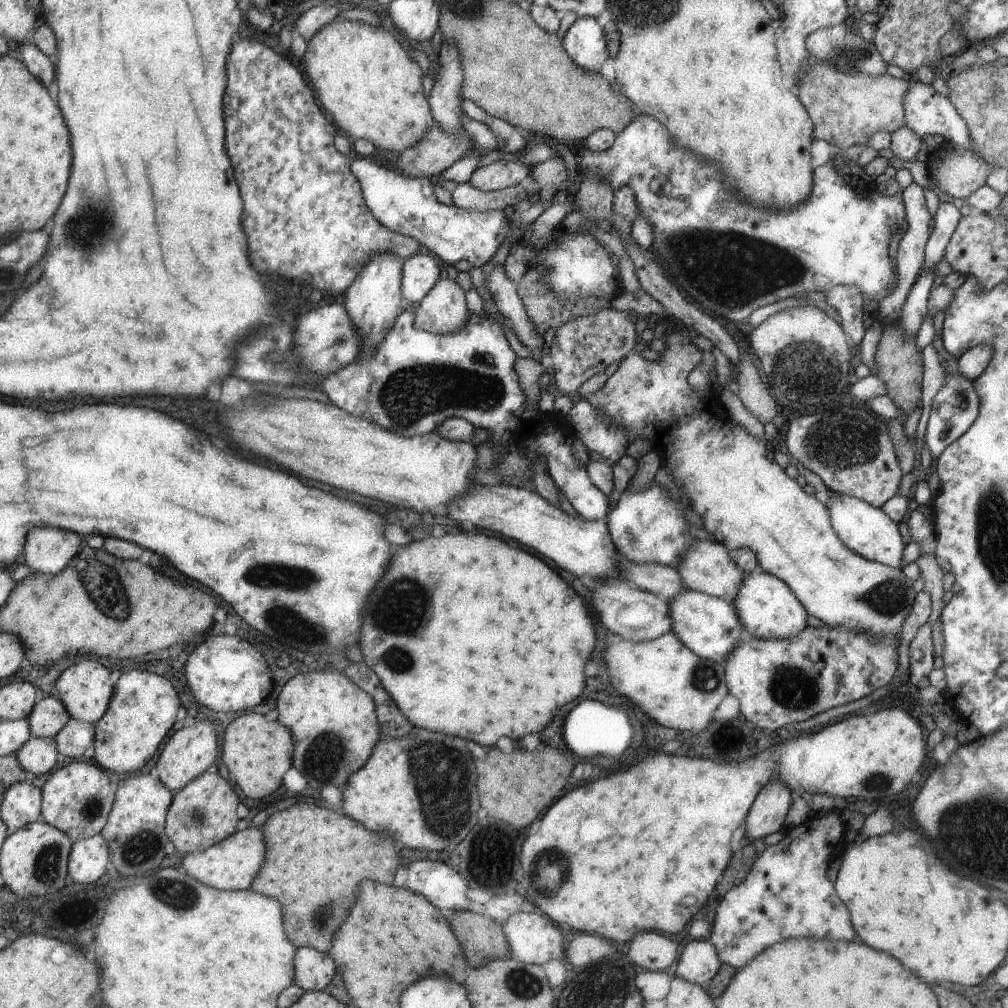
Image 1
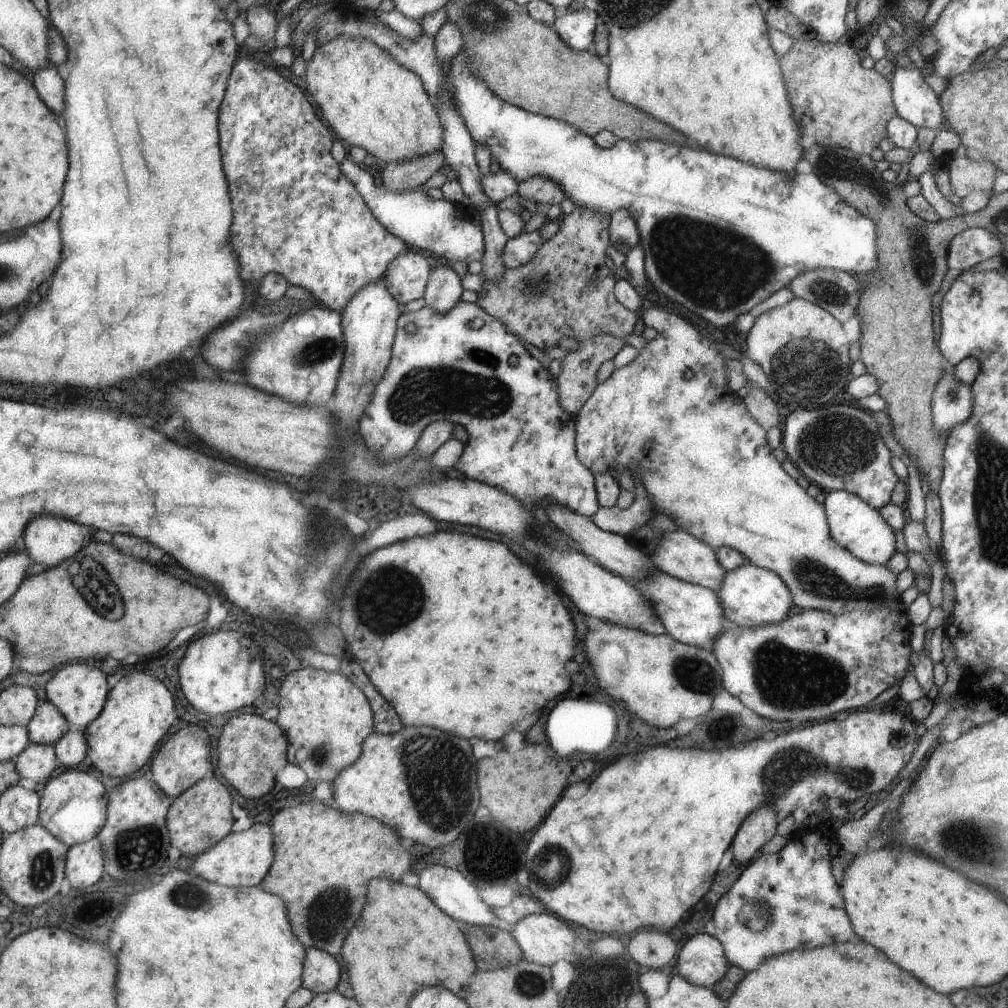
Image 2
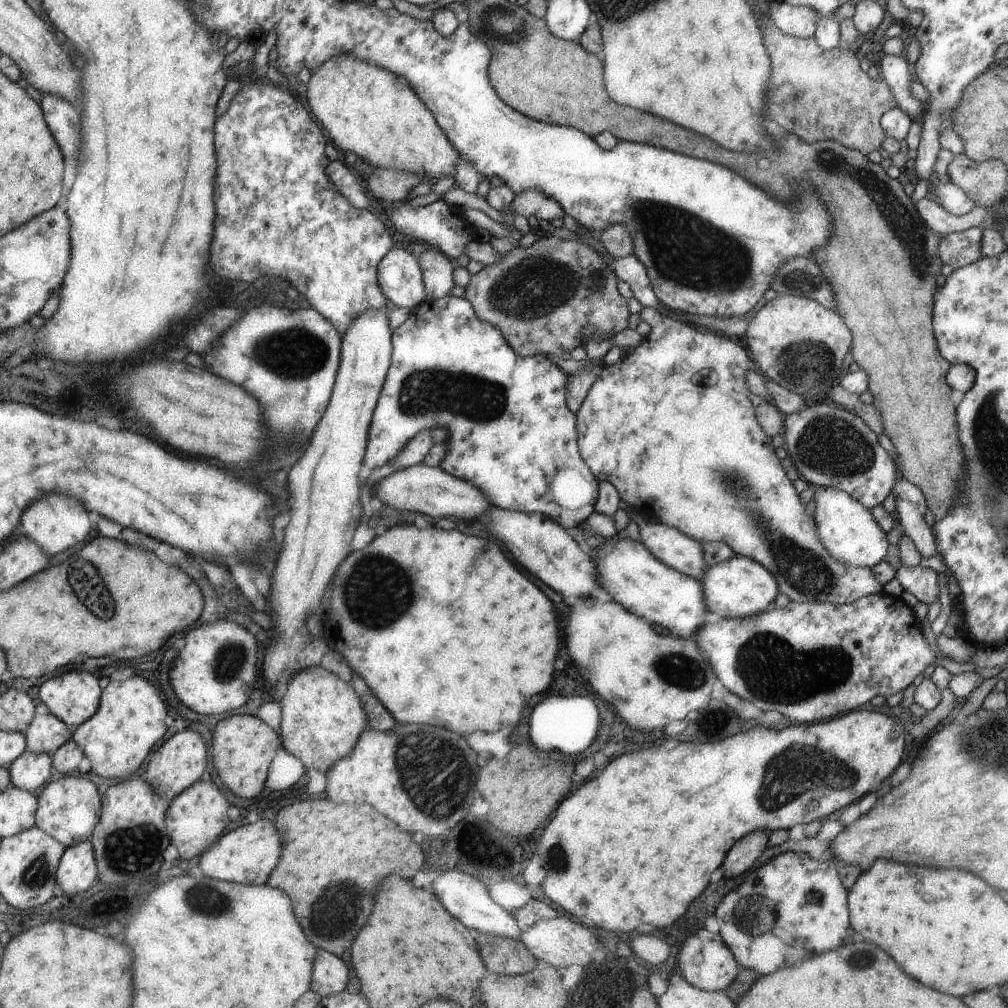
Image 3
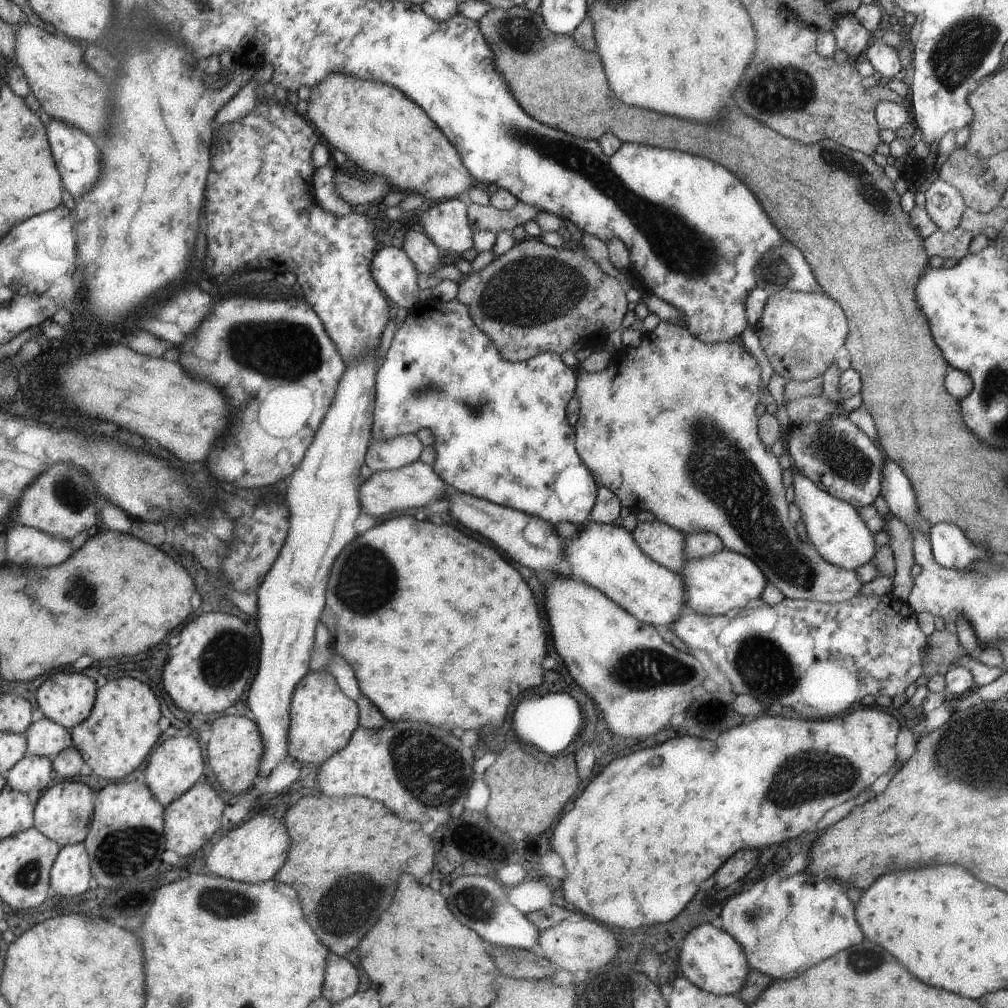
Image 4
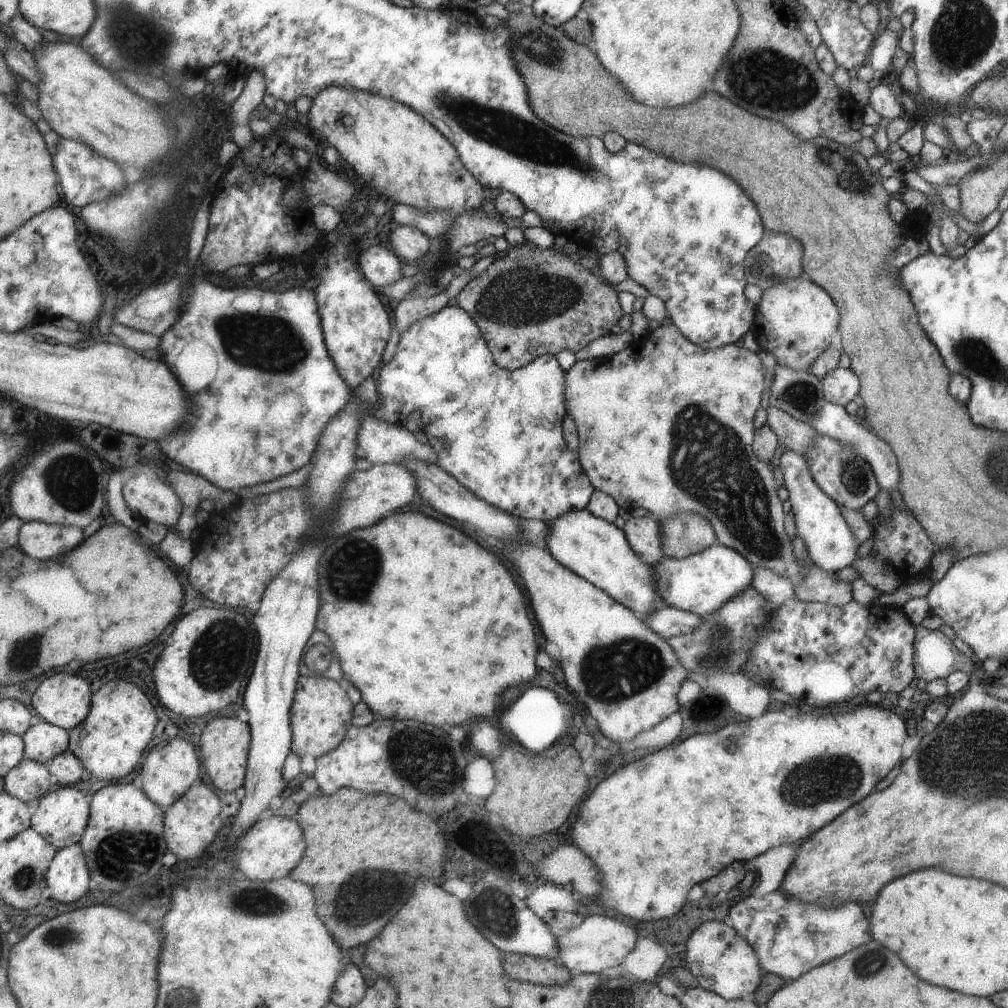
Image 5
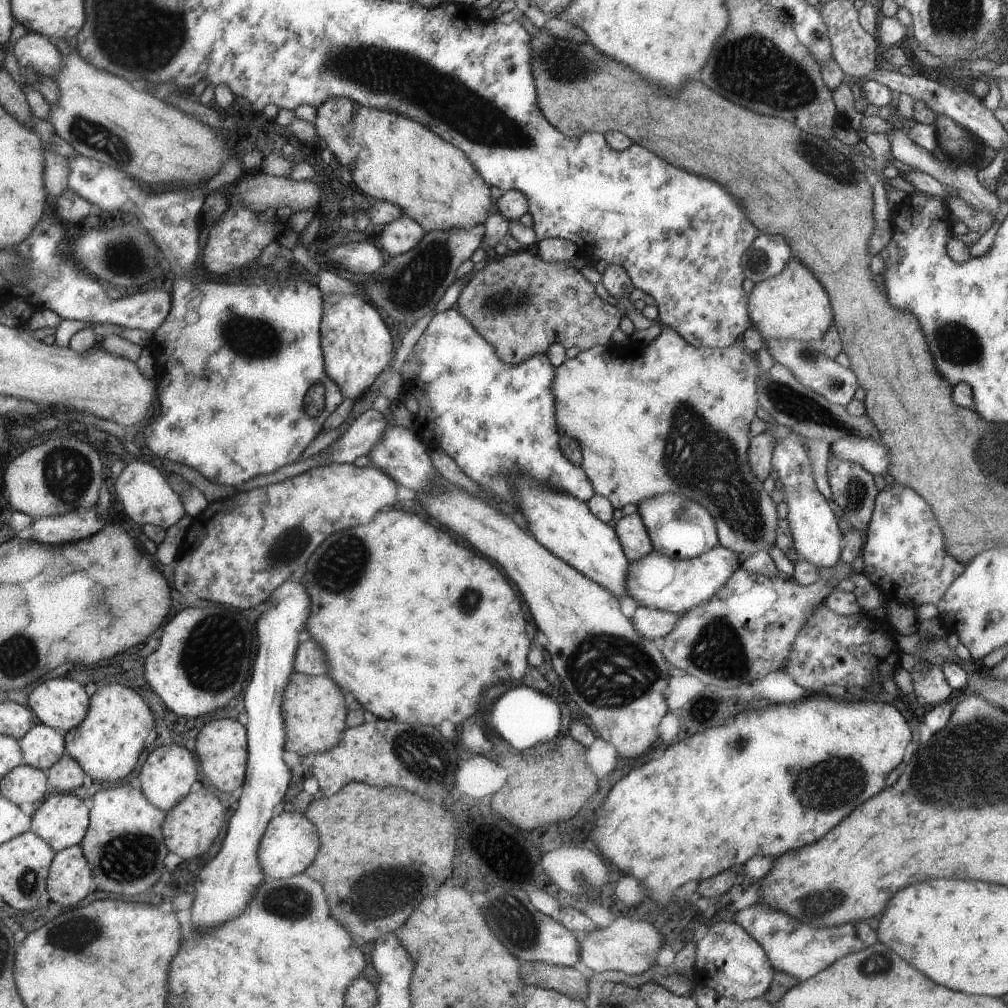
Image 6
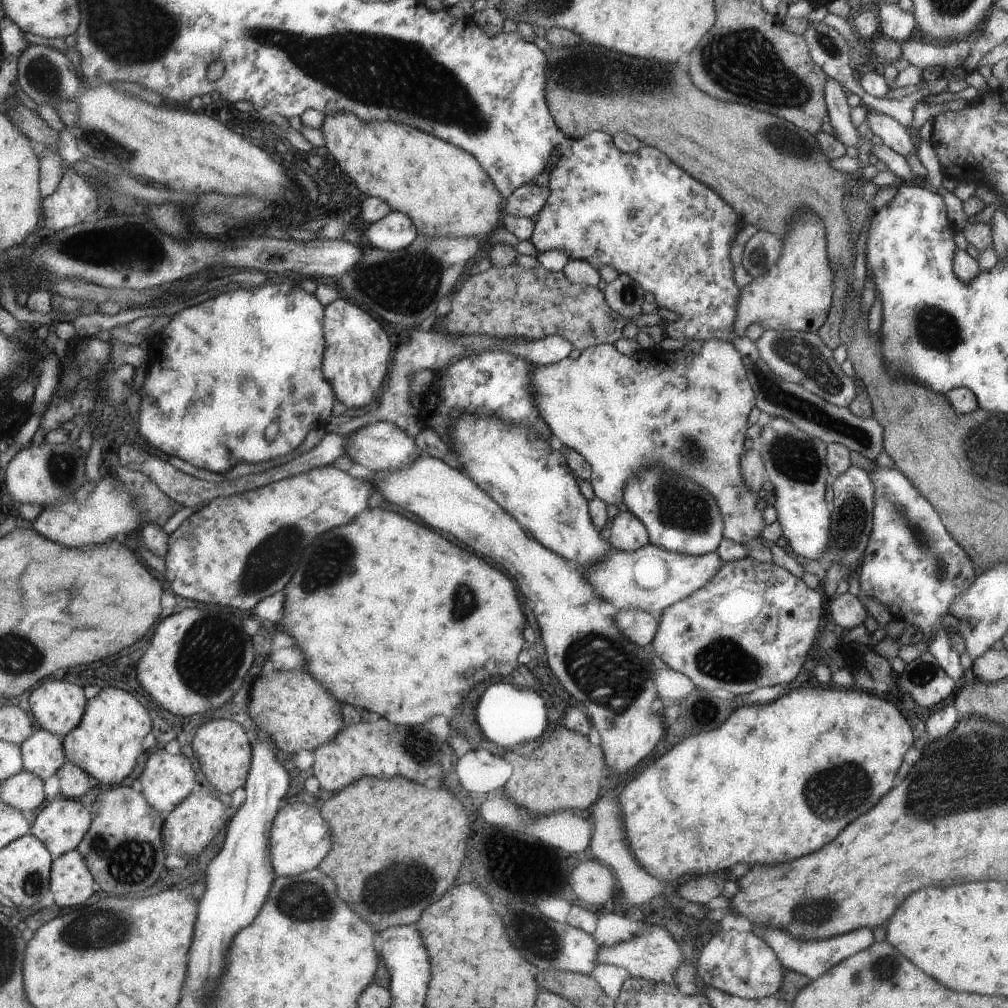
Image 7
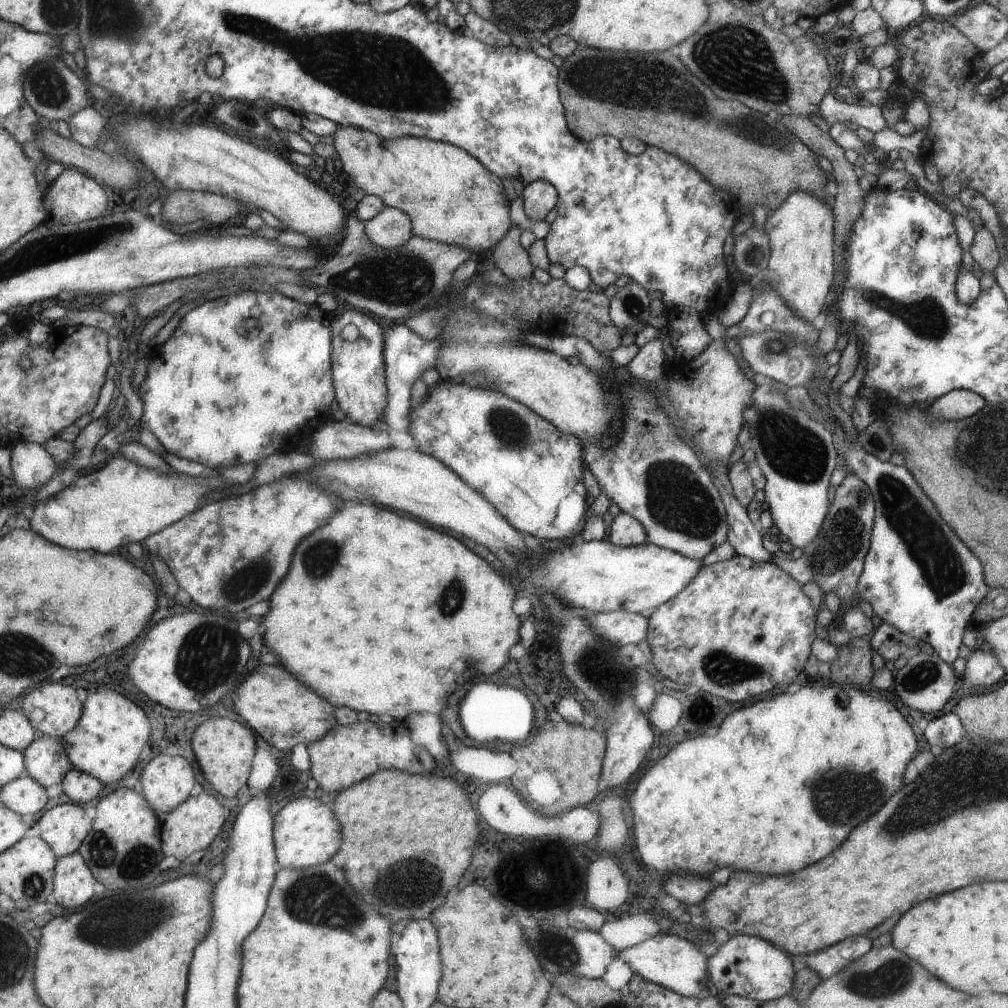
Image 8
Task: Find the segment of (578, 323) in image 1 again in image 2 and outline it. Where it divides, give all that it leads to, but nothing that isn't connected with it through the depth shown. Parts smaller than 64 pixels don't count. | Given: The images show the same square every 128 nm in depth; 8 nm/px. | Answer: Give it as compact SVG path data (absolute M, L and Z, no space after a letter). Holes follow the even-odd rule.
M598 334L597 336L578 341L579 348L569 352L567 356L561 358L560 372L556 376L559 385L559 402L562 403L563 410L567 414L575 416L577 411L596 387L596 372L606 360L613 356L625 344L623 338L617 338L608 334Z

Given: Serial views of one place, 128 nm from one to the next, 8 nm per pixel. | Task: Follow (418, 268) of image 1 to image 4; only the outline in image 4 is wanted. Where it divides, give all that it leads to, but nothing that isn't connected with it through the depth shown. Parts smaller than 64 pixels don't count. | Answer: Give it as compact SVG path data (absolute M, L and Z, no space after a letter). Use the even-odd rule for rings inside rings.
M388 246L375 250L370 268L378 288L398 307L408 310L421 300L417 268L402 249Z

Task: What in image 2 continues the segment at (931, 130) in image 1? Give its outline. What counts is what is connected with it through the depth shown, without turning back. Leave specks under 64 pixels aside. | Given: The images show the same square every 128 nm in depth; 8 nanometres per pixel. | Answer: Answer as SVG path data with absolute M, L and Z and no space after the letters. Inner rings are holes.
M894 65L888 79L896 114L903 120L934 131L948 127L938 96L925 84L918 68Z

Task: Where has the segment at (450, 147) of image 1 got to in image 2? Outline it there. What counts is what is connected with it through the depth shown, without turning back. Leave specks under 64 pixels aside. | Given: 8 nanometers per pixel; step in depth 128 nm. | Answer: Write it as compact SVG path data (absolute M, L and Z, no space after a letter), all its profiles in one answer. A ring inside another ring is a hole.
M440 150L418 159L389 161L381 170L380 178L382 185L390 191L417 189L443 164L444 156Z

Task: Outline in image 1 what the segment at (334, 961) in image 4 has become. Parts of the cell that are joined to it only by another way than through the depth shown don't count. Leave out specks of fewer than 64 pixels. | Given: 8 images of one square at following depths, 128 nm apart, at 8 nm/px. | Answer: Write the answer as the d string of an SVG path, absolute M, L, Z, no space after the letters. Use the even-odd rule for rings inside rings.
M296 947L292 960L293 984L304 991L323 991L336 973L336 966L327 953L311 947Z

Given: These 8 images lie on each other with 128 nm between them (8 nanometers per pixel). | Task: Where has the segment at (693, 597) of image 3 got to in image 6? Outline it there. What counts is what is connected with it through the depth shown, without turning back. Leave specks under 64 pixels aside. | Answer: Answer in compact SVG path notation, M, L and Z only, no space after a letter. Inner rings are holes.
M517 477L514 482L518 486L516 506L526 520L527 532L551 554L563 559L563 562L570 564L588 579L619 596L626 596L629 560L614 528L607 526L591 510L587 510L585 501L571 497L570 494L557 492L525 477Z

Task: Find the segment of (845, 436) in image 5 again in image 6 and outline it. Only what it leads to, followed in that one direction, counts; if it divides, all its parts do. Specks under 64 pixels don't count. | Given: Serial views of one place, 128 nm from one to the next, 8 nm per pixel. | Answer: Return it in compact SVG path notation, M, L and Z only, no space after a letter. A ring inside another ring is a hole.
M839 439L831 443L828 450L831 457L859 463L872 475L883 476L891 465L885 446L875 444L873 439Z

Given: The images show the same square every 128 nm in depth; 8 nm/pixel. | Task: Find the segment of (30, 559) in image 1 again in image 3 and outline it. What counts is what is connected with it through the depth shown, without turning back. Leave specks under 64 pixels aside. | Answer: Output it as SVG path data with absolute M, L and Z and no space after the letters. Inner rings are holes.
M47 494L47 498L39 498L27 514L23 514L23 524L27 538L37 542L51 556L87 540L93 530L93 520L89 510L75 496L69 494Z

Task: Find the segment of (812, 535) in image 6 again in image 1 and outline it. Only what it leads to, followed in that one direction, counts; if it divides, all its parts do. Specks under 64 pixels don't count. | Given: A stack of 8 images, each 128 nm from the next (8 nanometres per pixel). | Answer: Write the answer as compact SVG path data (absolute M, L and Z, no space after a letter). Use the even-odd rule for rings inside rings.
M831 494L827 502L830 506L830 522L833 530L848 548L867 560L891 568L903 568L905 545L895 521L891 520L880 508L875 508L857 497Z

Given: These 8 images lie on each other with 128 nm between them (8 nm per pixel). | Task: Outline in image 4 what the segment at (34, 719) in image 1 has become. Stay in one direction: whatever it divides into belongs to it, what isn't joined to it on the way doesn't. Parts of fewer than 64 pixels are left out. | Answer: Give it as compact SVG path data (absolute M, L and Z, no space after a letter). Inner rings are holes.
M45 716L33 722L25 734L31 755L55 759L63 750L74 745L72 729Z

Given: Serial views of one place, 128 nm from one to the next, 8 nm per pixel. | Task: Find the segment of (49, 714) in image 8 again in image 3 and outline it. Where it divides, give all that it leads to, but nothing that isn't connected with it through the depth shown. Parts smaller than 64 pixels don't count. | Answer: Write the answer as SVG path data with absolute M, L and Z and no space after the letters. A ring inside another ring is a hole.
M74 666L69 672L61 676L53 676L44 682L40 686L39 698L50 713L62 719L68 726L77 728L98 713L103 690L97 676L93 676L91 672L75 669Z

